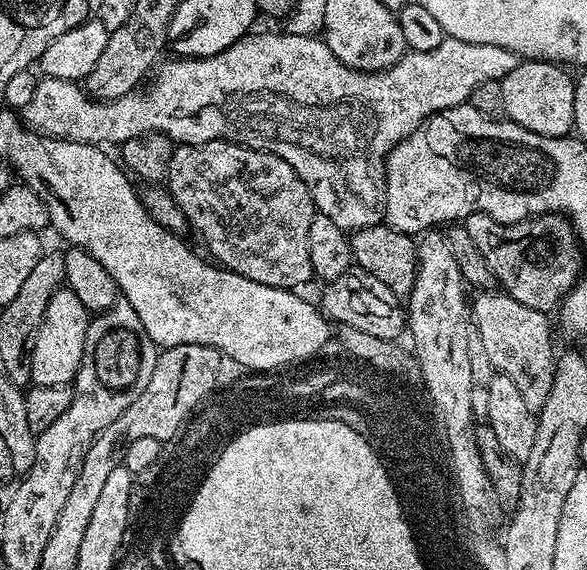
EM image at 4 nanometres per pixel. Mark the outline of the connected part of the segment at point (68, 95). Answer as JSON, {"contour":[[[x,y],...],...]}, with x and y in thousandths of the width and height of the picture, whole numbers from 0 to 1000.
{"contour":[[[421,58],[411,68],[388,86],[376,89],[373,96],[353,96],[349,100],[296,100],[291,111],[278,109],[267,119],[261,133],[262,147],[256,160],[240,167],[240,158],[230,156],[203,174],[170,175],[155,170],[131,144],[118,139],[80,139],[66,137],[60,149],[60,163],[55,177],[49,177],[44,189],[34,195],[36,207],[43,221],[53,230],[63,230],[68,237],[83,237],[89,244],[114,244],[131,251],[157,251],[162,254],[182,254],[181,251],[196,251],[206,254],[218,249],[220,244],[230,244],[235,239],[254,232],[267,232],[271,226],[283,226],[288,216],[310,216],[312,253],[319,251],[353,251],[363,244],[383,244],[388,251],[409,251],[414,258],[428,258],[438,265],[455,265],[497,289],[497,296],[518,318],[525,339],[535,347],[535,361],[552,381],[572,388],[572,395],[581,405],[601,409],[620,402],[622,398],[637,398],[652,389],[658,381],[658,277],[676,251],[692,244],[709,225],[712,225],[724,209],[736,202],[744,202],[748,195],[760,195],[765,188],[789,186],[799,175],[804,156],[825,142],[853,142],[872,121],[879,121],[886,109],[884,98],[876,91],[859,86],[852,79],[825,79],[823,75],[799,75],[789,68],[755,67],[743,86],[729,93],[693,88],[675,114],[668,114],[659,125],[610,125],[596,118],[591,111],[583,111],[566,93],[566,86],[547,67],[537,63],[501,63],[489,58],[477,61],[433,61]]]}

